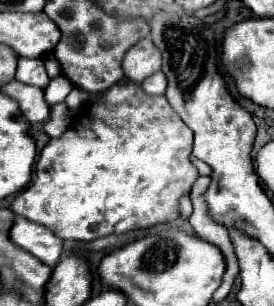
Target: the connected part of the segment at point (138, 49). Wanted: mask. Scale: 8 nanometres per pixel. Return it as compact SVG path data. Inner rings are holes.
M142 38L142 42L136 42L124 56L122 70L124 76L132 82L142 82L154 72L160 70L160 54L150 38Z

